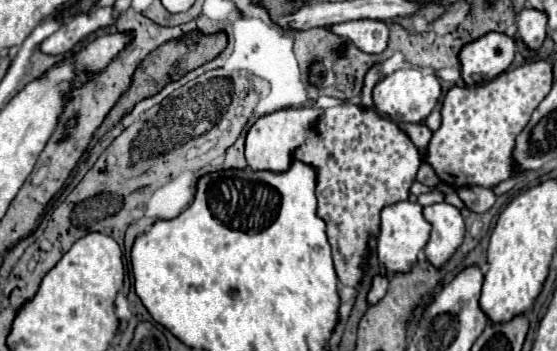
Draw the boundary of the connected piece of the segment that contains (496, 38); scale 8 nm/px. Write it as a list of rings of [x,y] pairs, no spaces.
[[[497,32],[467,44],[459,54],[465,84],[481,84],[483,80],[491,80],[505,72],[515,58],[515,48],[517,44],[513,38]]]

